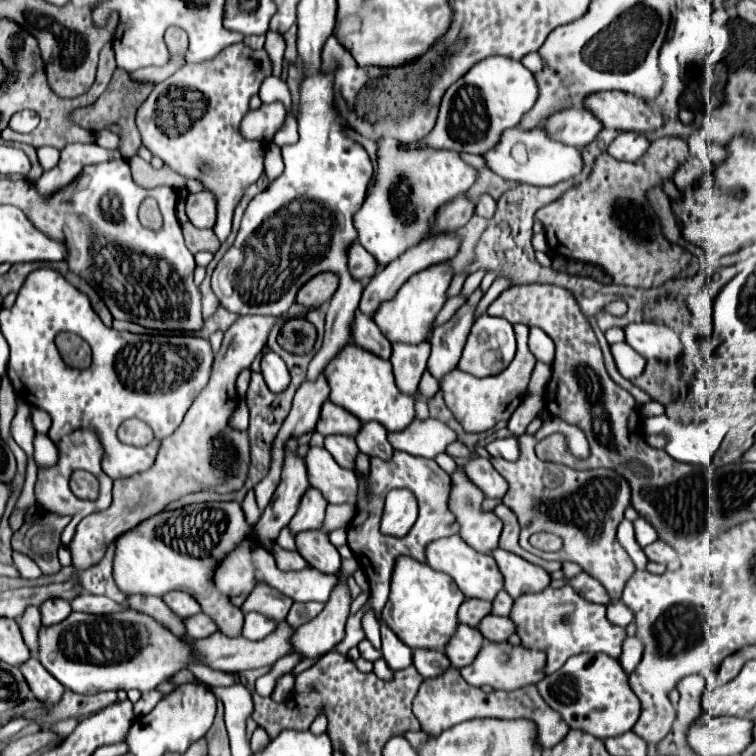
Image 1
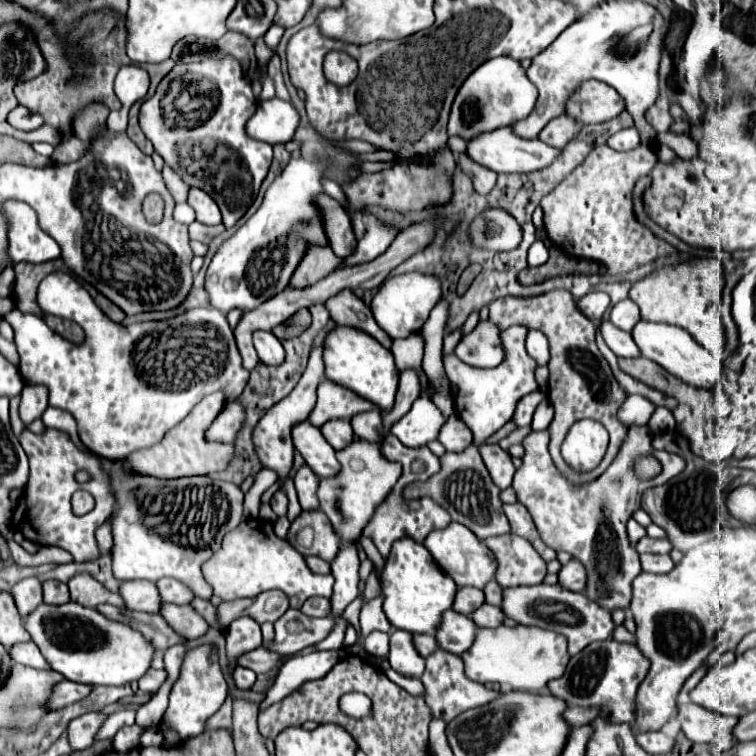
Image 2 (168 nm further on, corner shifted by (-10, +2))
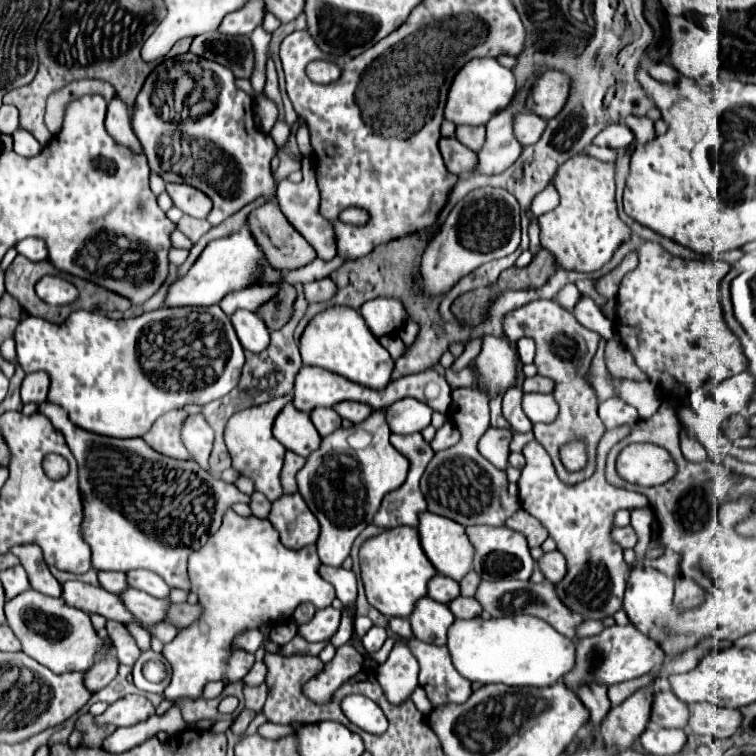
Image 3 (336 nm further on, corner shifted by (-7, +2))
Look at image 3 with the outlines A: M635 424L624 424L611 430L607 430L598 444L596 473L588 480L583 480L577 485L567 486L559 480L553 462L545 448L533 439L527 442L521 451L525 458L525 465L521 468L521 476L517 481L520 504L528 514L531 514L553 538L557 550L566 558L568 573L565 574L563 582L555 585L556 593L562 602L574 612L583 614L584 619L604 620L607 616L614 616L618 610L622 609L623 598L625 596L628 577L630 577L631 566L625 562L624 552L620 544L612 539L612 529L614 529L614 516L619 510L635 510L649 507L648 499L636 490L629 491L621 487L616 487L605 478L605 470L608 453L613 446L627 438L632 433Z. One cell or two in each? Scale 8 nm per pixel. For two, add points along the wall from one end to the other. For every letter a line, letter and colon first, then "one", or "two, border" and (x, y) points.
A: one

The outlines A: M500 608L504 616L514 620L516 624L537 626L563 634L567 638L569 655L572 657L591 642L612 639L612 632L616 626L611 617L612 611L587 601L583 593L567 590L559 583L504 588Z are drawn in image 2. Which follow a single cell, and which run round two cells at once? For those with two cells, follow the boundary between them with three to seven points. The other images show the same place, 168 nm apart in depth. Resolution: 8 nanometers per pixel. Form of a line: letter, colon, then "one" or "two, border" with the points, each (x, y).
A: one

